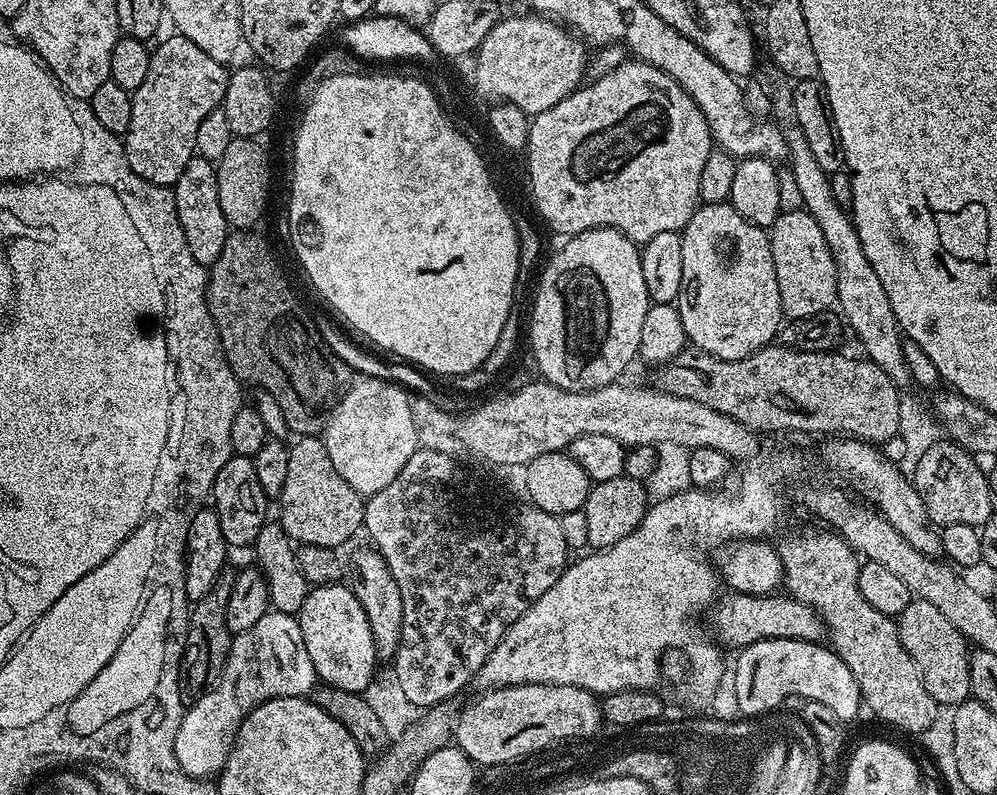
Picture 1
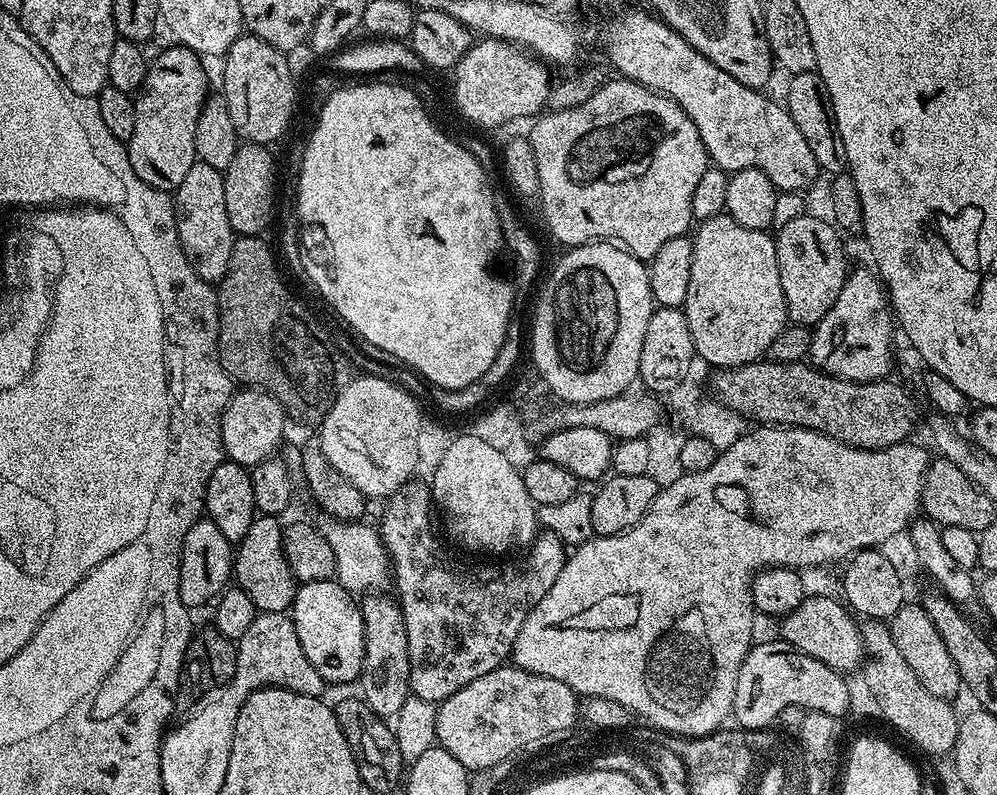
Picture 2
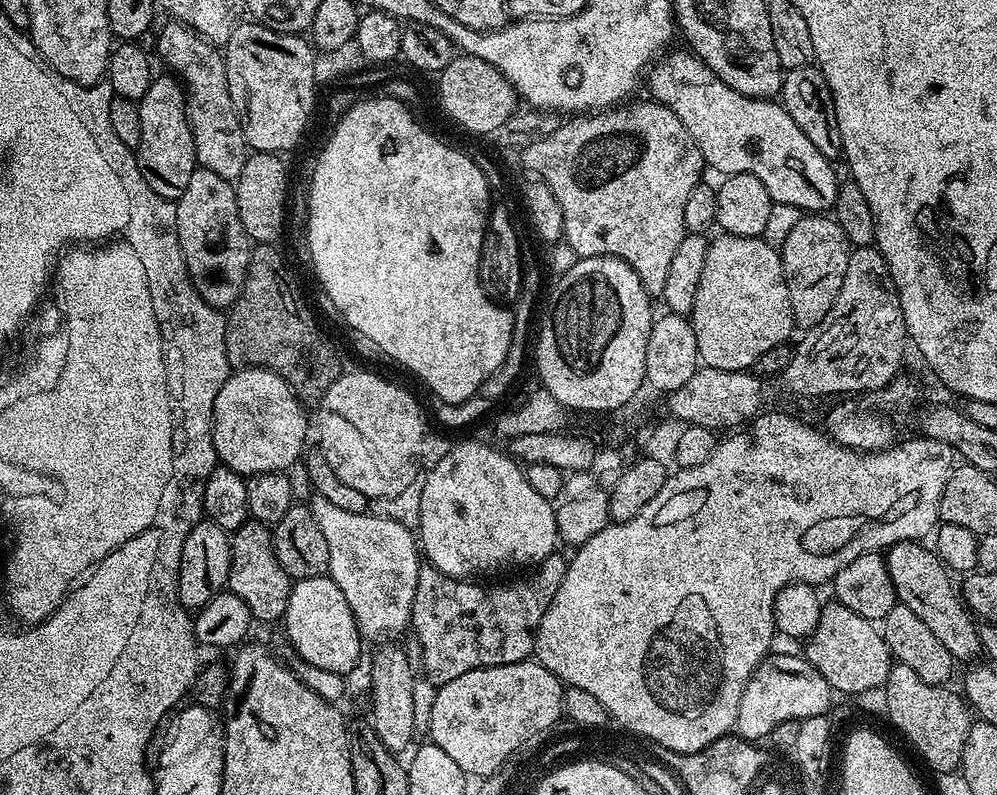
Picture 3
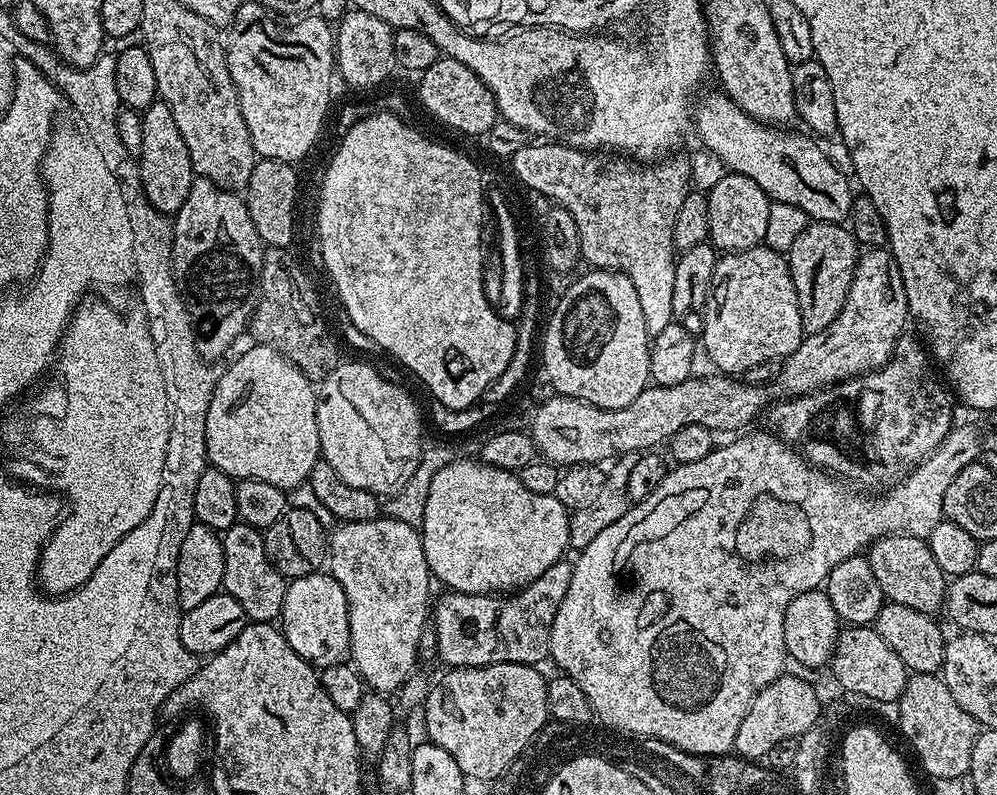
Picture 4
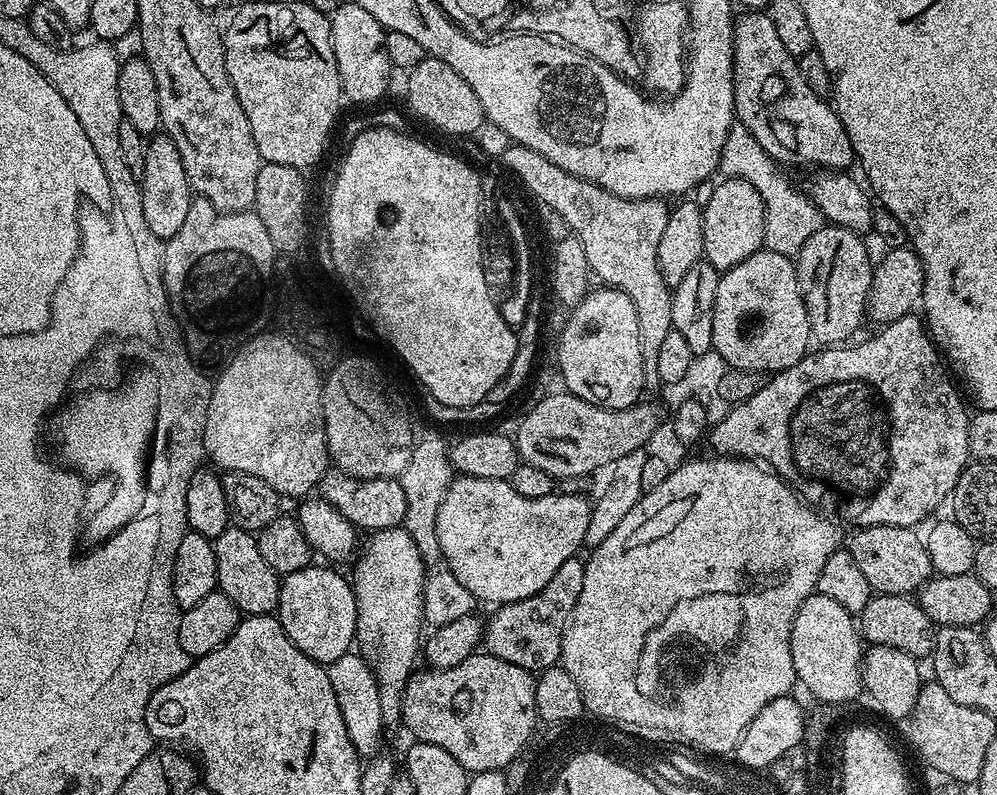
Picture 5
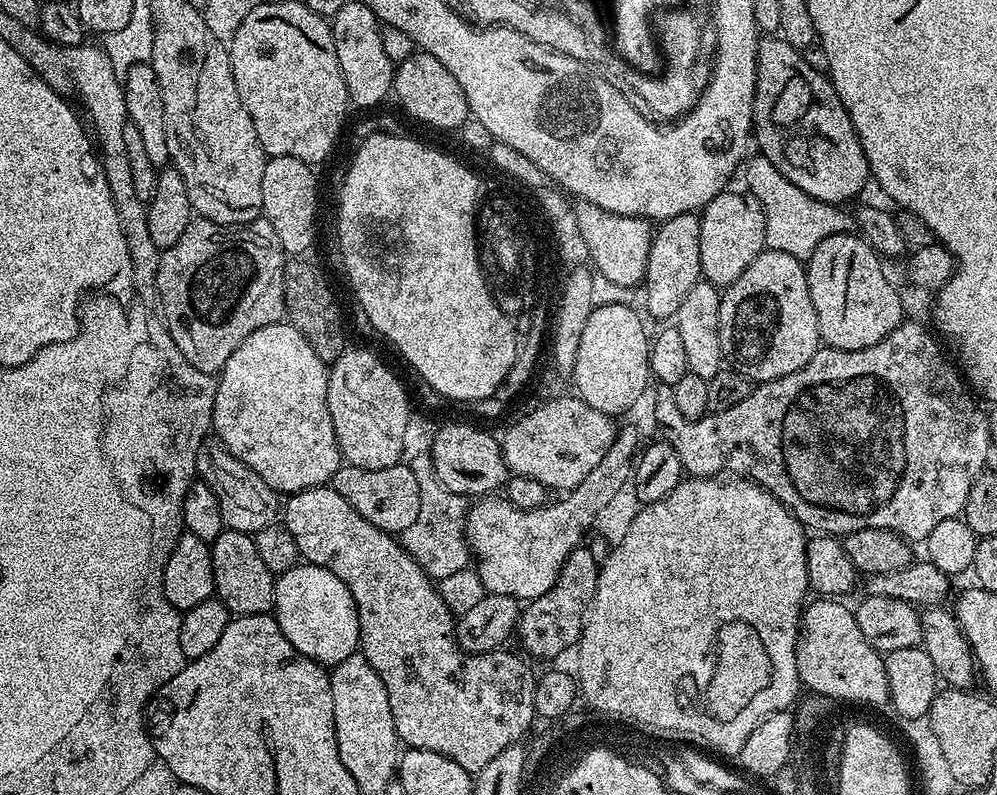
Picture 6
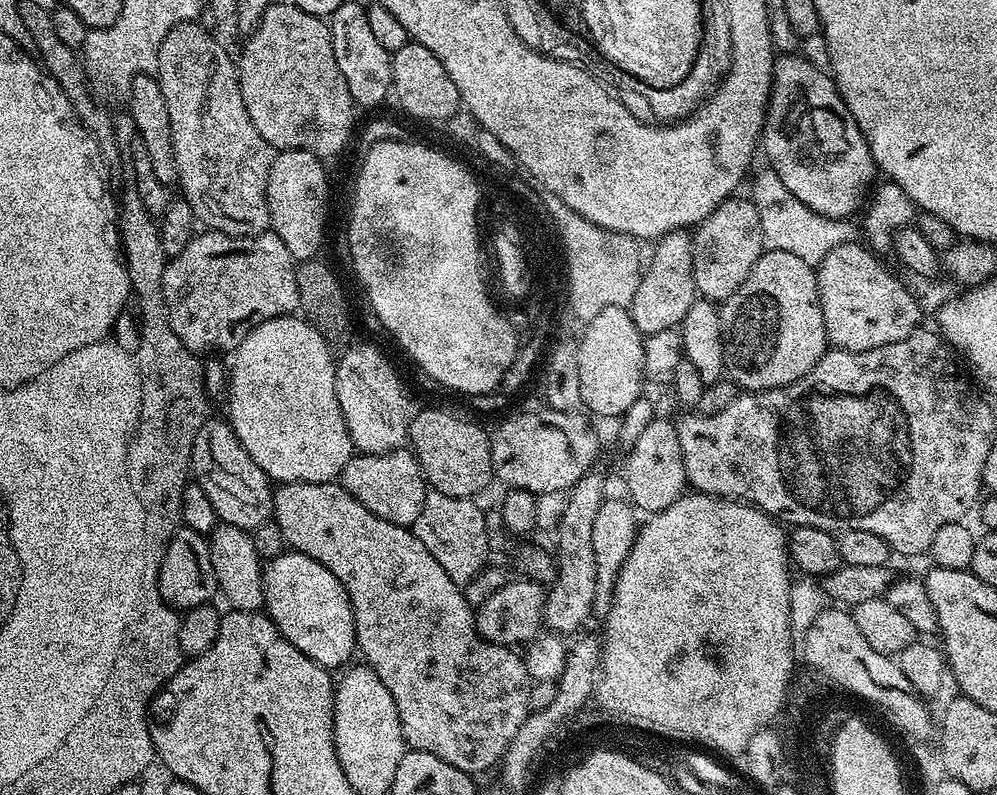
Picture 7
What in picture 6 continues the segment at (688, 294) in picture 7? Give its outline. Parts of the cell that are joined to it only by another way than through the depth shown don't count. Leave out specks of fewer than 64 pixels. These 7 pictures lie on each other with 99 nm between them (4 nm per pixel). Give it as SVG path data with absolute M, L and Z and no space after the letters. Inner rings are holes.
M695 212L674 214L674 218L659 221L652 233L650 254L646 258L646 274L642 291L644 304L648 312L660 322L668 322L675 317L678 306L682 306L682 298L700 281L700 217Z

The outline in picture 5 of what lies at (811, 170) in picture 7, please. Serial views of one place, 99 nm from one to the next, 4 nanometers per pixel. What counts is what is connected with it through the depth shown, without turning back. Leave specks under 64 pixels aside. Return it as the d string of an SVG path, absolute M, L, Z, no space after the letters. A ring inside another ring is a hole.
M745 11L744 17L735 21L734 30L734 88L736 102L736 120L744 123L744 128L756 139L755 147L765 156L775 160L777 165L813 164L816 170L844 170L848 163L853 163L854 157L850 138L842 126L840 116L835 107L822 98L810 86L804 76L797 57L782 46L774 22L770 22L767 11Z

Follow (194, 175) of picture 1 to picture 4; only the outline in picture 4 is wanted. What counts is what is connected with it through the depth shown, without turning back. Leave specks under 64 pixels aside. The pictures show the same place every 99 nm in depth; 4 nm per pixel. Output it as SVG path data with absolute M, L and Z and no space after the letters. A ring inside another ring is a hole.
M193 179L186 202L175 212L172 220L172 276L188 305L188 315L194 321L196 349L203 360L217 362L232 348L232 343L249 327L258 299L265 250L264 239L250 222L248 206L243 195L219 188L209 180Z

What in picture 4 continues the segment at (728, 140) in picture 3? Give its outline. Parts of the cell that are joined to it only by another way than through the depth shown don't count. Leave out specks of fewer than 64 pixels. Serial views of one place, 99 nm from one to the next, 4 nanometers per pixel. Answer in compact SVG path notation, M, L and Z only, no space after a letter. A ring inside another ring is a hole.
M715 91L699 97L694 108L694 132L696 128L701 142L728 167L725 169L758 182L769 200L798 206L809 221L844 224L852 209L853 185L850 180L848 185L839 166L816 145L819 143L811 135L799 136L796 132L788 132L792 130L758 122L735 104L727 92Z

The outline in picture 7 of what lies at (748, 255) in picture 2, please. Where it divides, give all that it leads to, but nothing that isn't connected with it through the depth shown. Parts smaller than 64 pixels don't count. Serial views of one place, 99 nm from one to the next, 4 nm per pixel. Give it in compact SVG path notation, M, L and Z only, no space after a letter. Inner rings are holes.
M765 251L746 282L719 309L727 375L749 392L785 388L806 375L829 347L816 268L795 254Z

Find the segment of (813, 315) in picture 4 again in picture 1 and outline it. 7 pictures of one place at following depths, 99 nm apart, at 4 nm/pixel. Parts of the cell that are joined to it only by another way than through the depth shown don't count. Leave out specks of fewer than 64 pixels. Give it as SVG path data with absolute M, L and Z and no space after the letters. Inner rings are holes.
M781 212L780 217L772 223L768 232L770 250L774 258L774 274L778 278L778 294L780 295L780 311L788 320L810 318L819 312L829 311L836 304L836 275L834 274L834 258L830 258L830 246L826 246L826 238L818 222L807 212Z

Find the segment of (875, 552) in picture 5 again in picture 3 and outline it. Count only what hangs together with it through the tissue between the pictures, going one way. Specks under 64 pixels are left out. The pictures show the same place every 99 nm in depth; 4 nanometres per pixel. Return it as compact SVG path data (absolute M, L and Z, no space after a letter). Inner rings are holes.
M903 540L887 549L886 559L890 572L890 582L894 582L896 599L899 603L910 606L926 627L938 637L938 642L950 650L953 661L968 660L971 656L980 656L980 637L978 624L967 604L964 603L961 593L952 585L950 575L940 557L936 555L927 543L914 540Z

